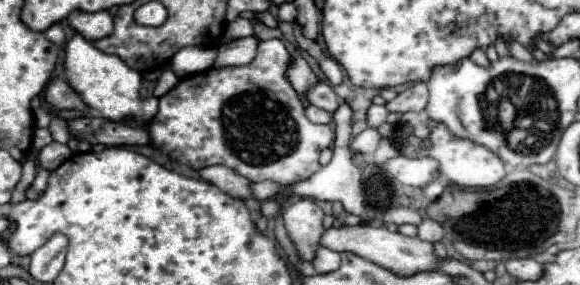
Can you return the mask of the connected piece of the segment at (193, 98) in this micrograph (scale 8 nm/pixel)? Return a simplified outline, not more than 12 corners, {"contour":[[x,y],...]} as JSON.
{"contour":[[282,40],[180,80],[150,144],[194,170],[296,184],[322,166]]}

